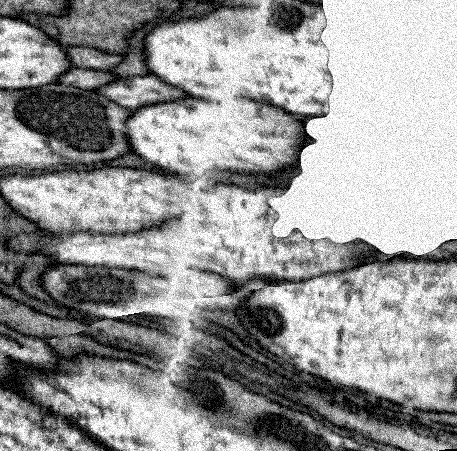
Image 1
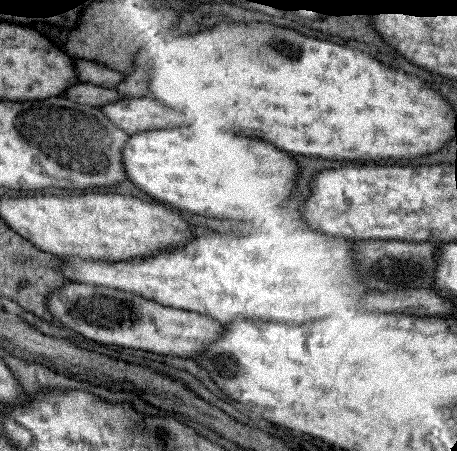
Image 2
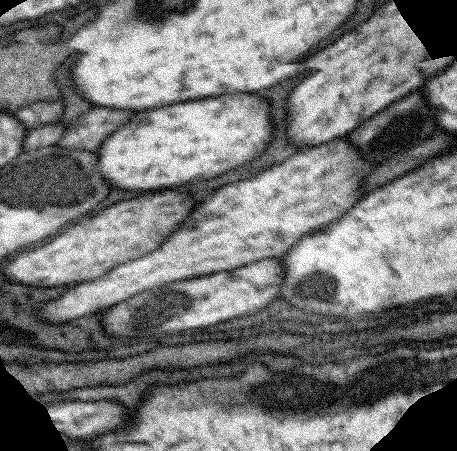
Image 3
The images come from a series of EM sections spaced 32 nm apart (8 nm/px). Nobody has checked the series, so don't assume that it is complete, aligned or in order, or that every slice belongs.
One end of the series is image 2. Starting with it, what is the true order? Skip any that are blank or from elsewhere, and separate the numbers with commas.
2, 1, 3

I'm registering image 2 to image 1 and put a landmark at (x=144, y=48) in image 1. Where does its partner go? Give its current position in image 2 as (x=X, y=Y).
(x=143, y=66)

